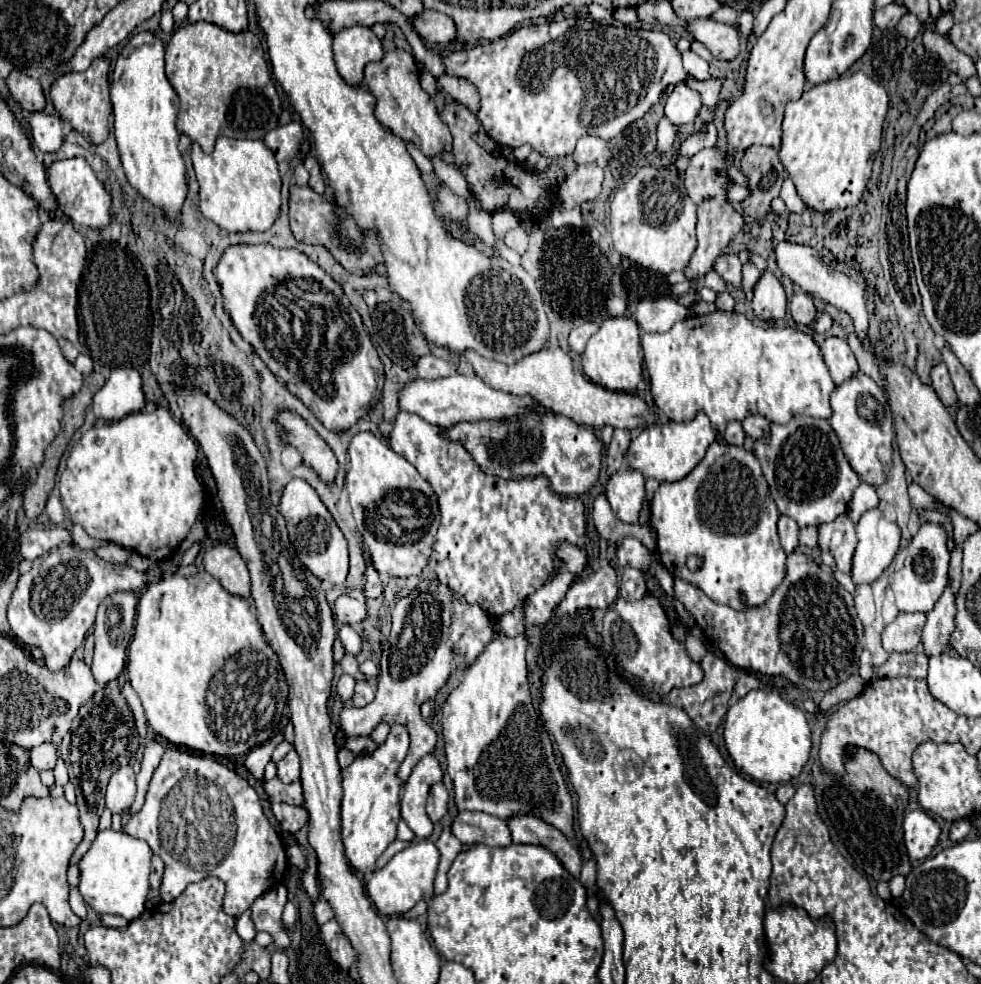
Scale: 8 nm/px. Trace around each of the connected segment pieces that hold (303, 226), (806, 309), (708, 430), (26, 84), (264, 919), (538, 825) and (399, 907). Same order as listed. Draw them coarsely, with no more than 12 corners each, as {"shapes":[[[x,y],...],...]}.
{"shapes":[[[290,187],[296,239],[350,273],[376,271],[376,237],[310,187]],[[796,289],[790,313],[798,325],[812,325],[816,305],[812,295]],[[704,413],[646,427],[628,467],[680,481],[716,439]],[[10,71],[12,99],[26,111],[44,109],[44,93],[36,79]],[[280,883],[252,905],[256,931],[268,931],[276,949],[286,951],[282,929],[286,887]],[[532,815],[508,819],[514,843],[544,845],[576,879],[580,853]],[[410,843],[366,883],[382,915],[434,893],[440,851]]]}

